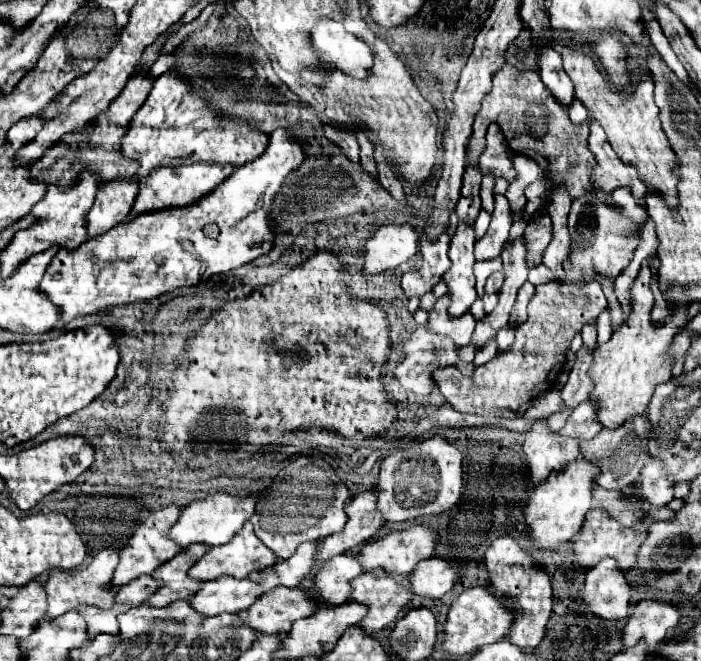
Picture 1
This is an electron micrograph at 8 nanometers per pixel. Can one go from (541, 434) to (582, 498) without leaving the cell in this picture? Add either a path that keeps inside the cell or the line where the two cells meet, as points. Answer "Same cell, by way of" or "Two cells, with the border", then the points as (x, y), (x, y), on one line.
Two cells, with the border (535, 485), (546, 481), (554, 472), (562, 471), (570, 462), (573, 462), (581, 455)

